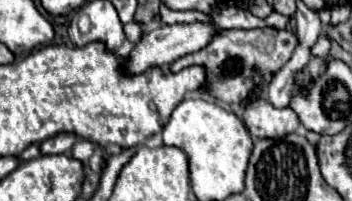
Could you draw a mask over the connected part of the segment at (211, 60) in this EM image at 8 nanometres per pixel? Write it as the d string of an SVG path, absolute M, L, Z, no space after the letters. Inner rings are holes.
M254 28L254 30L222 30L206 48L186 54L170 64L170 72L180 72L190 64L206 68L208 90L216 98L228 104L242 102L254 86L268 84L272 76L290 60L294 48L298 46L298 36L290 30L278 28Z

